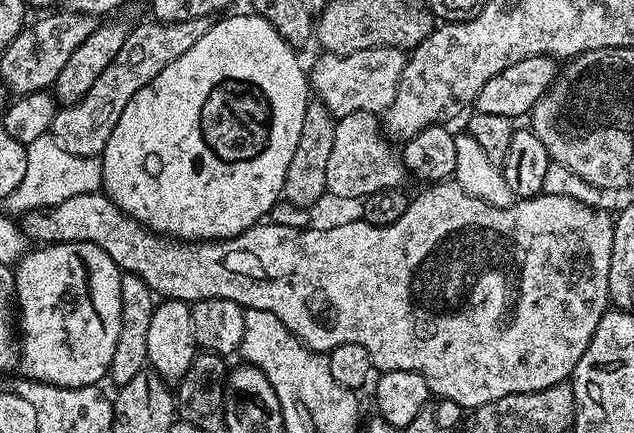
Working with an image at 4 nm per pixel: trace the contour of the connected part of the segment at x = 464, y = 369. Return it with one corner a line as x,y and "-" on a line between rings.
445,180
424,188
417,198
409,201
406,212
401,218
389,226
375,226
363,220
357,222
340,222
329,230
312,230
298,226
277,226
268,220
263,224
252,226
236,238
221,238
214,242
182,242
162,234
148,230
138,220
126,216
118,204
114,204
103,192
70,196
62,204
50,209
32,210
23,215
20,225
31,241
38,244
53,242
92,242
123,273
142,276
148,279
148,287
153,295
167,300
173,298
189,304
198,300
225,298
234,300
234,304
243,306
245,310
261,310
274,312
282,324
293,336
299,338
305,346
317,352
327,352
338,344
362,344
366,352
370,352
370,360
377,371
409,370
418,372
426,380
429,391
437,399
454,400
454,404
465,408
485,406
494,400
502,400
502,396
538,392
550,388
559,382
571,379
576,370
578,360
586,352
594,332
598,328
598,320
610,309
608,301
608,281
610,280
610,248
614,240
614,218
603,208
587,206
578,200
570,200
568,196
554,196
542,193
536,198
522,198
508,207
488,206
480,199
468,195
455,180

